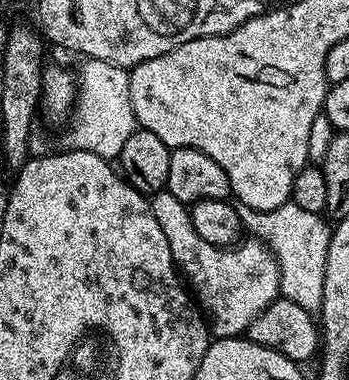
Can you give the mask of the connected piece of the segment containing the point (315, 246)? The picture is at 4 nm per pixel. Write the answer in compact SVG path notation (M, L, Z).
M234 200L233 206L243 229L265 244L277 258L280 294L310 313L317 313L323 301L324 269L332 231L329 221L321 213L301 209L292 200L270 211L255 211L239 200Z

